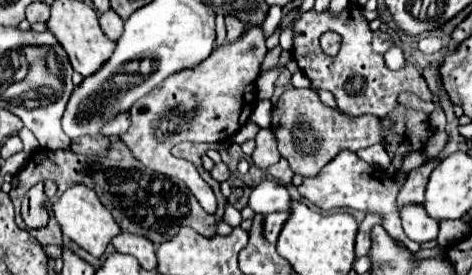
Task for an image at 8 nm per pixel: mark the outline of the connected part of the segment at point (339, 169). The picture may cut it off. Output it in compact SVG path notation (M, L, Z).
M342 151L338 157L330 161L330 165L322 167L322 171L316 177L308 177L298 187L300 195L306 197L310 203L320 207L322 211L332 211L340 207L356 209L356 211L382 211L383 227L395 240L401 241L410 251L417 252L420 244L410 240L404 233L398 209L396 209L396 195L398 187L394 187L394 179L386 175L380 167L368 165L362 161L356 153Z

